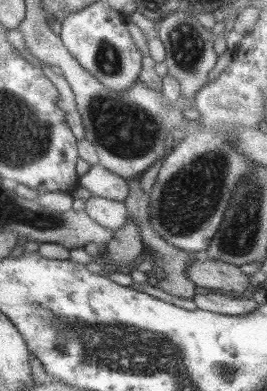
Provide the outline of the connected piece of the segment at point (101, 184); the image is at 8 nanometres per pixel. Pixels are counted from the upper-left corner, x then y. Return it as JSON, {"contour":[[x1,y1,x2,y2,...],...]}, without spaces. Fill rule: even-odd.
{"contour":[[101,164,90,165,90,169,78,178,78,186,87,188,92,195,123,202,130,189,126,179]]}

